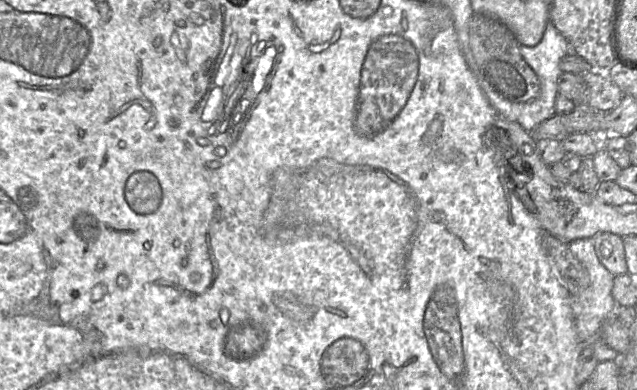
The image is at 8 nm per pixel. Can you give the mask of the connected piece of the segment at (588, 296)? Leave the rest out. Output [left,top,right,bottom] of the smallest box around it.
[569,239,619,363]

